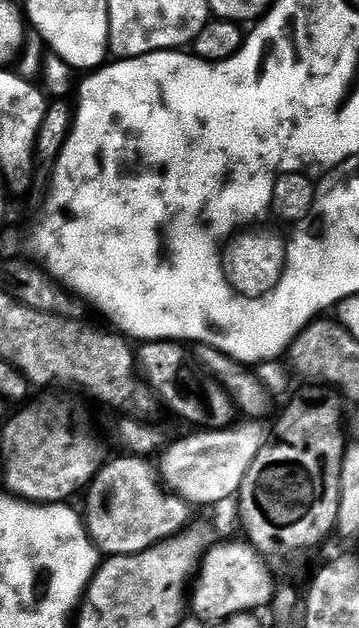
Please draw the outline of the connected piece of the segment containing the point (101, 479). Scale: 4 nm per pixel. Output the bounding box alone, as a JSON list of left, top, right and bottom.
[83,456,191,558]

